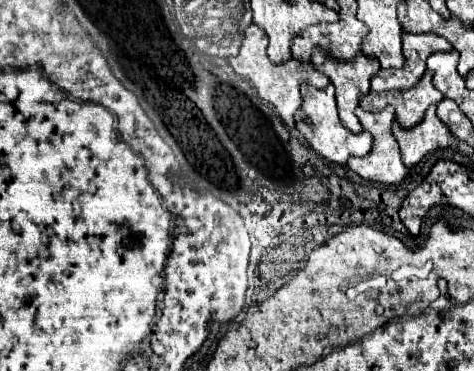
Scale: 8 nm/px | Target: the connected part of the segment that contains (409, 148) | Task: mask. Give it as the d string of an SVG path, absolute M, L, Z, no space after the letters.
M435 105L427 109L427 115L415 129L399 129L399 123L393 123L393 135L399 143L403 163L407 167L417 165L427 153L441 147L457 147L457 139L451 135L447 125L435 115Z

